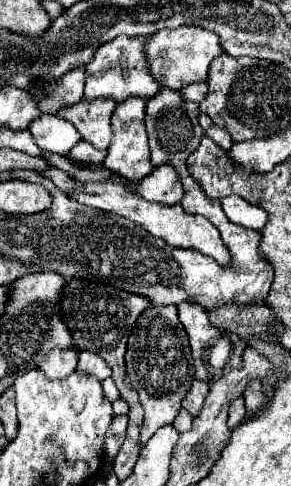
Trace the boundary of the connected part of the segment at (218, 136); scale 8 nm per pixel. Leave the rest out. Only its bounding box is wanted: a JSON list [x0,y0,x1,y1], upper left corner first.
[206,126,234,150]

